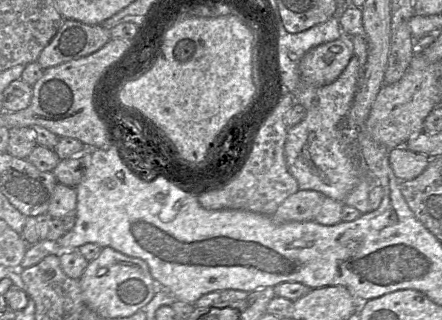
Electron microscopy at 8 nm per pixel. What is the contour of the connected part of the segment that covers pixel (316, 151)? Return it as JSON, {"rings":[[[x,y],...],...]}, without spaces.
{"rings":[[[353,56],[334,82],[321,87],[307,86],[302,81],[297,84],[296,102],[304,106],[306,115],[300,123],[289,128],[285,143],[285,157],[288,171],[296,179],[300,190],[318,191],[326,197],[343,202],[362,176],[367,176],[368,168],[361,153],[356,146],[351,147],[350,138],[344,134],[344,120],[359,88],[361,76],[362,68],[359,60]]]}

